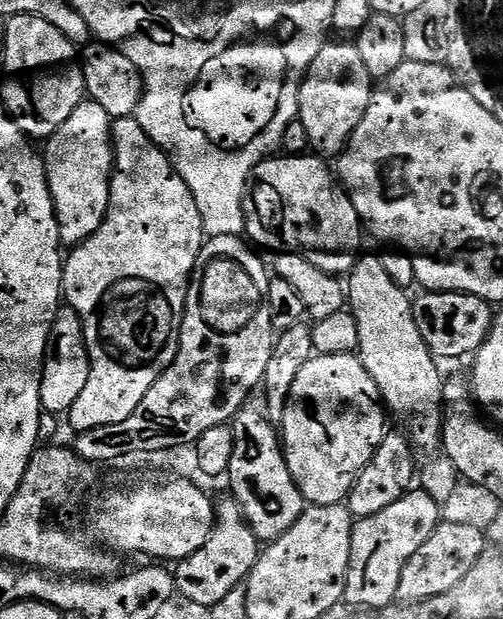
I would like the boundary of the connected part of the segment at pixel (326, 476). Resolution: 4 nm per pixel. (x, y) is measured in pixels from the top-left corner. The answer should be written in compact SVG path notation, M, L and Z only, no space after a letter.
M352 353L314 355L293 381L281 425L283 457L308 505L342 504L381 446L385 408L377 382Z

